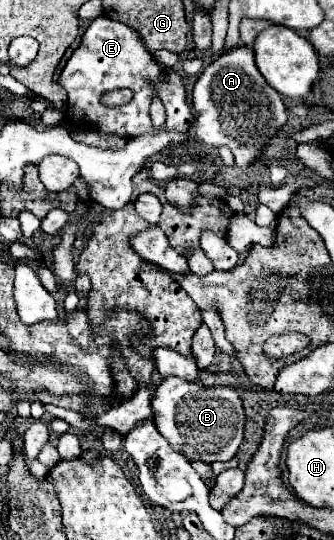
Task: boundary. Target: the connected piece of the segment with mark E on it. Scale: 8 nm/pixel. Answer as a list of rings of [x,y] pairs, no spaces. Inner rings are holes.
[[[99,16],[91,22],[81,38],[81,46],[71,54],[57,82],[69,94],[65,110],[65,124],[69,130],[99,130],[123,138],[137,138],[145,132],[159,134],[159,128],[153,128],[149,118],[149,104],[153,100],[153,88],[149,82],[155,84],[155,92],[161,96],[167,110],[167,120],[163,126],[165,132],[185,132],[193,122],[181,76],[173,68],[165,68],[153,60],[153,54],[145,48],[145,40],[137,30],[125,26],[123,22],[109,20],[107,16]],[[115,88],[131,88],[135,96],[127,106],[105,108],[99,98],[103,92]]]

